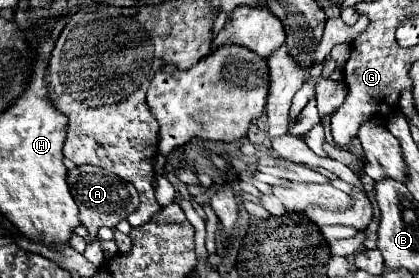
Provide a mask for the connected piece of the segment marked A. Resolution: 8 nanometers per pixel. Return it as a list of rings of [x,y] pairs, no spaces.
[[[93,165],[75,167],[67,175],[67,183],[69,183],[71,195],[79,207],[79,221],[89,231],[87,243],[95,241],[99,227],[113,229],[121,219],[131,215],[139,205],[139,193],[135,191],[135,187],[129,185],[127,181],[119,179],[117,175],[109,173],[107,169],[101,169],[101,167],[93,167]]]

